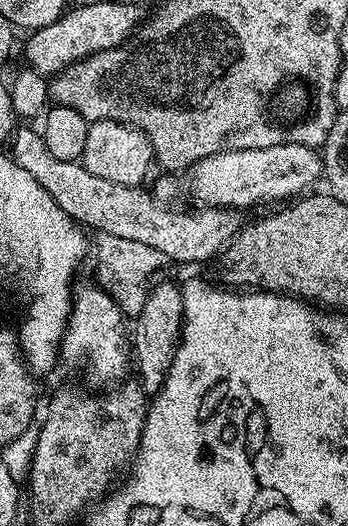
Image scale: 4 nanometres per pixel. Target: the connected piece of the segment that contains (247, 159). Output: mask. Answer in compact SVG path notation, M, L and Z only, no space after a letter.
M278 144L257 150L218 152L194 164L195 196L207 206L244 210L258 200L286 201L298 197L310 189L307 187L315 179L320 179L322 171L320 153L316 149L306 148L304 144Z

